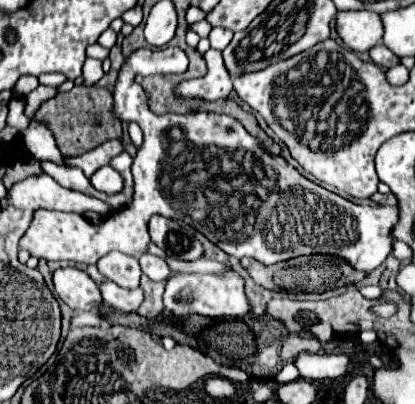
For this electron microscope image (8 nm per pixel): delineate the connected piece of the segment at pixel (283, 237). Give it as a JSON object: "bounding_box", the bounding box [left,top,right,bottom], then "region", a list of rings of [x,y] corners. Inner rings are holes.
{"bounding_box":[21,46,399,270],"region":[[[163,46],[151,48],[151,52],[137,48],[125,58],[115,82],[113,116],[121,122],[137,122],[145,134],[145,144],[133,162],[133,202],[115,210],[101,226],[89,224],[81,214],[37,210],[29,230],[21,238],[21,248],[45,260],[75,260],[85,264],[95,264],[113,250],[141,256],[149,244],[149,218],[153,214],[163,214],[191,224],[235,258],[251,256],[263,264],[277,264],[297,256],[337,254],[357,270],[375,270],[391,254],[395,242],[395,238],[391,238],[391,228],[395,228],[399,220],[399,208],[359,206],[325,190],[299,174],[289,162],[283,162],[281,156],[267,152],[257,138],[247,134],[243,124],[227,114],[153,114],[143,88],[134,77],[183,74],[187,66],[187,54],[181,48]],[[239,150],[255,152],[255,162],[247,162],[245,156],[235,154]],[[197,164],[201,164],[201,174],[197,174]],[[219,164],[225,164],[225,174],[239,176],[239,190],[215,190],[215,170],[221,168]],[[243,172],[255,172],[255,176],[245,176]]]}

